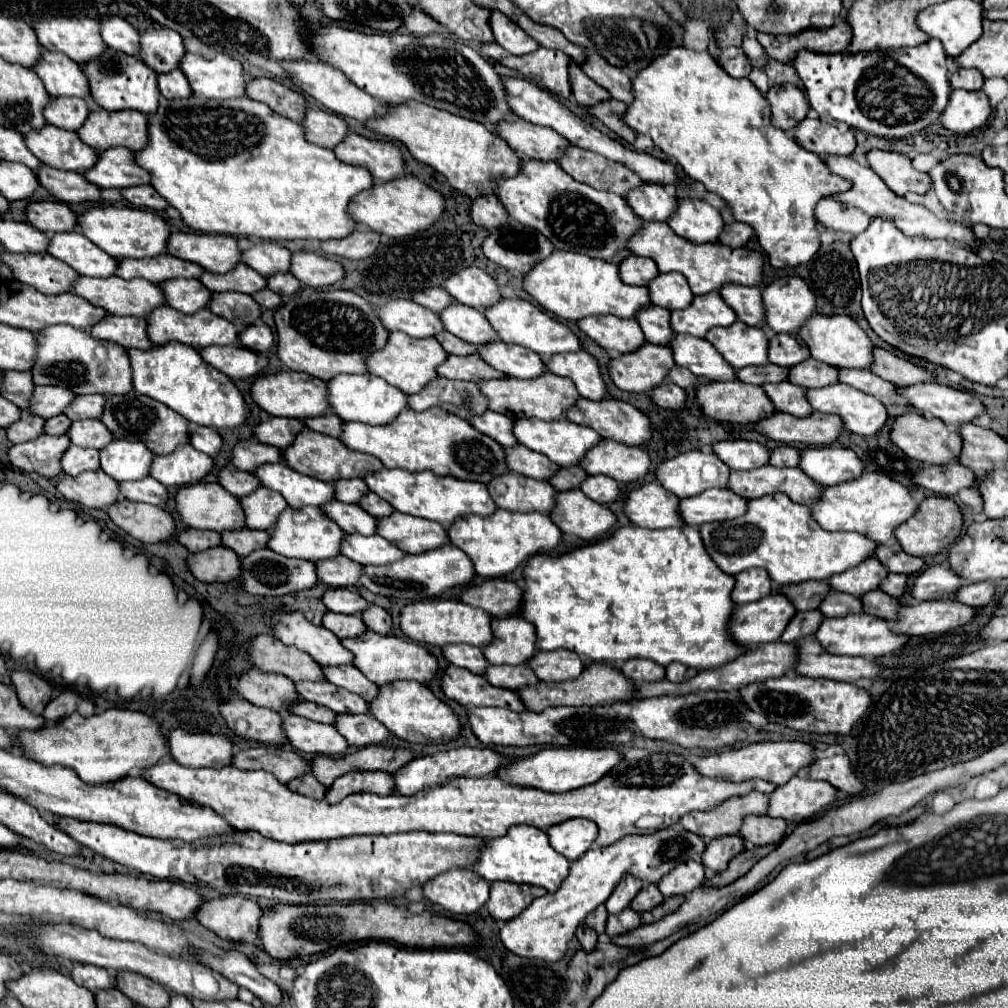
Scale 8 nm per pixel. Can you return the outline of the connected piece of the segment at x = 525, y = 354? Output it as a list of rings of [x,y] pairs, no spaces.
[[[495,341],[495,343],[487,343],[483,347],[477,347],[477,353],[491,367],[503,371],[509,377],[535,379],[535,377],[541,377],[543,373],[547,373],[545,363],[541,361],[541,355],[537,355],[525,347]]]

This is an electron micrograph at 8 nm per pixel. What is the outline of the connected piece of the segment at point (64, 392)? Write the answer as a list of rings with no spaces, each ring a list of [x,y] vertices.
[[[43,385],[35,387],[33,399],[31,399],[31,411],[33,415],[39,415],[43,419],[49,419],[53,415],[59,415],[69,407],[69,403],[75,399],[73,391],[67,387],[57,387],[57,385]]]

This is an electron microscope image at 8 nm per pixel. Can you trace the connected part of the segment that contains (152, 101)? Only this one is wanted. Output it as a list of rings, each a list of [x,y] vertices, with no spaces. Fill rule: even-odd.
[[[107,49],[99,59],[89,61],[83,67],[89,85],[91,85],[91,95],[107,111],[123,111],[123,109],[137,109],[143,113],[153,113],[159,107],[161,91],[157,87],[157,71],[151,67],[145,67],[139,57],[125,55],[115,49]]]

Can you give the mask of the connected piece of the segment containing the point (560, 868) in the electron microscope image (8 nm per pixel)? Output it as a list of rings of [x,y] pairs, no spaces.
[[[511,827],[507,835],[489,841],[487,847],[481,851],[481,859],[477,863],[477,873],[483,875],[487,881],[513,881],[513,883],[527,883],[545,887],[549,893],[555,893],[563,879],[569,875],[571,861],[565,859],[561,853],[553,851],[551,843],[547,841],[547,833],[537,827]]]

